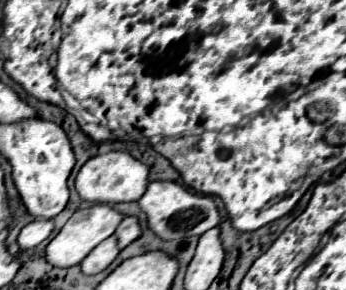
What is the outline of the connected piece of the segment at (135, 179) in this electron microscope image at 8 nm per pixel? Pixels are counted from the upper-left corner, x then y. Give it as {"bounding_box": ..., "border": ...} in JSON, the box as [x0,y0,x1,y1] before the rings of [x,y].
{"bounding_box":[75,152,149,204],"border":[[[109,152],[109,154],[89,158],[83,164],[83,168],[77,174],[75,188],[81,200],[87,200],[87,202],[101,202],[101,204],[135,202],[147,190],[147,184],[149,184],[147,176],[149,176],[149,168],[139,160],[135,160],[133,156],[129,156],[127,152]]]}

